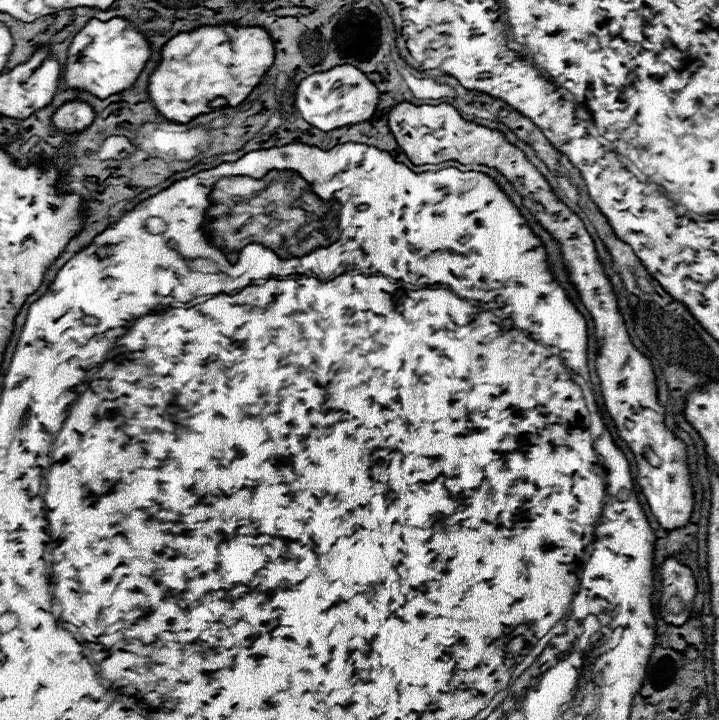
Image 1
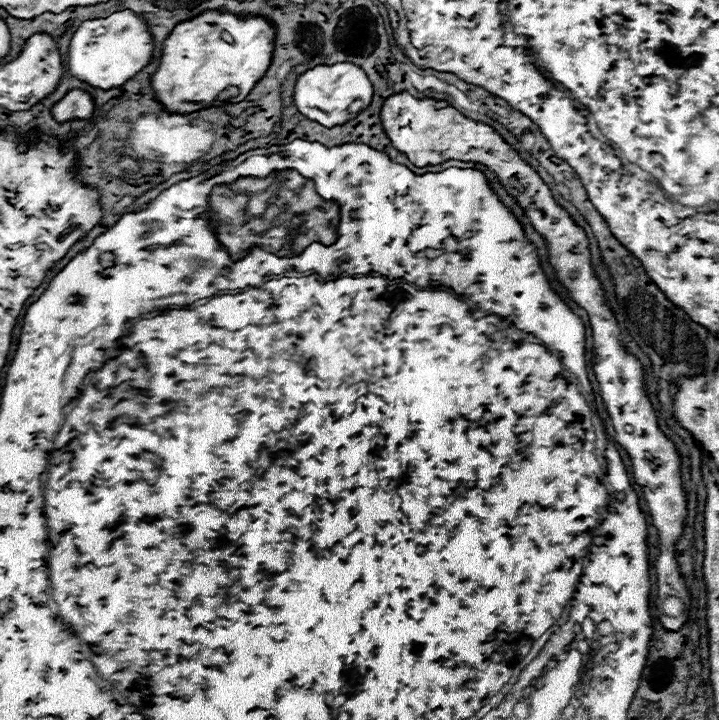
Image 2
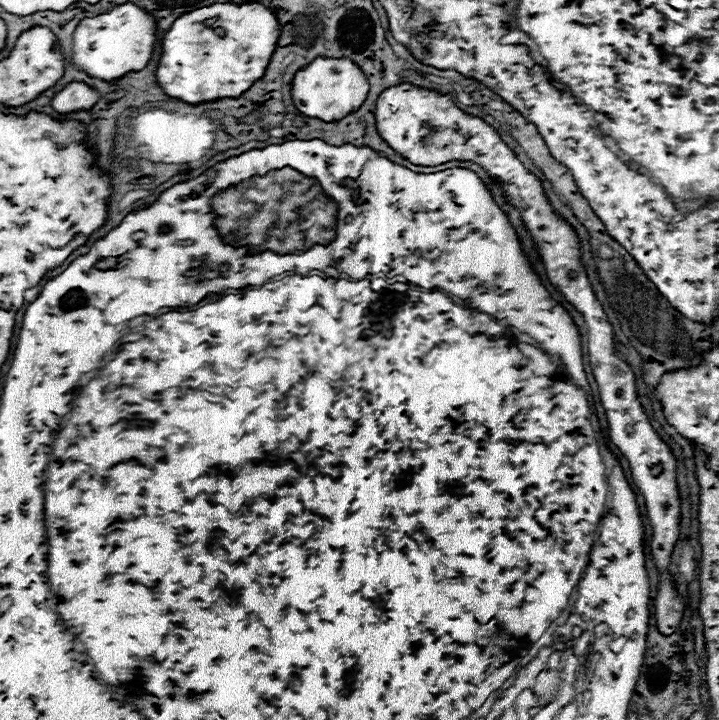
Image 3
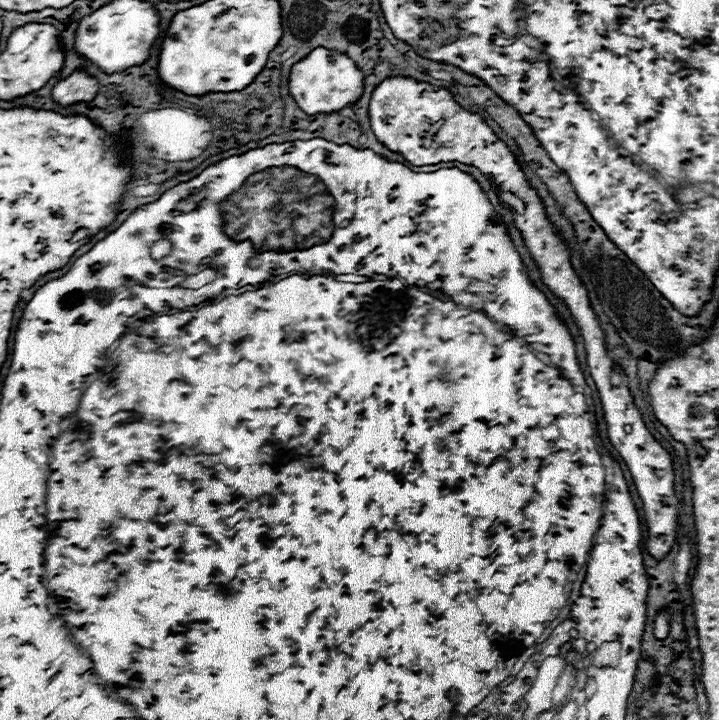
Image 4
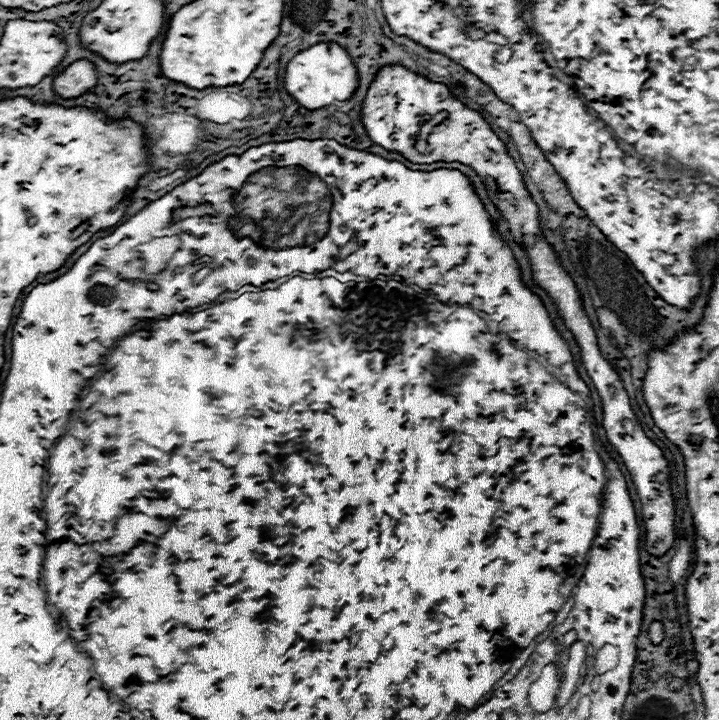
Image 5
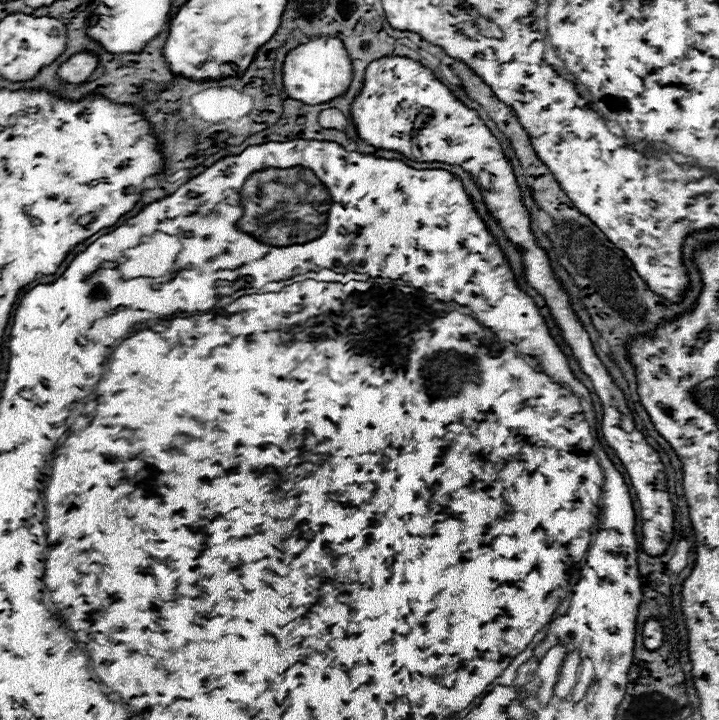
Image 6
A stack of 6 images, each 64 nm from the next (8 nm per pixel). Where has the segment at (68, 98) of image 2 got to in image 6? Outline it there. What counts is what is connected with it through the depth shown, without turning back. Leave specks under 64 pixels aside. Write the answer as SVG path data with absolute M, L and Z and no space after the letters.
M78 52L70 56L58 70L58 78L64 82L74 82L80 84L90 78L94 68L98 66L98 56L94 52Z

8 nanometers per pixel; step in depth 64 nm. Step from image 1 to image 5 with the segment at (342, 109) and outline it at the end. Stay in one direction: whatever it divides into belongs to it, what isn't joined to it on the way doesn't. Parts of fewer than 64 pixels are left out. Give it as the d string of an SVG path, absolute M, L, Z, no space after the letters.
M318 42L306 50L300 50L286 66L284 76L286 92L304 108L316 110L334 102L348 100L358 88L358 70L348 52L334 42Z

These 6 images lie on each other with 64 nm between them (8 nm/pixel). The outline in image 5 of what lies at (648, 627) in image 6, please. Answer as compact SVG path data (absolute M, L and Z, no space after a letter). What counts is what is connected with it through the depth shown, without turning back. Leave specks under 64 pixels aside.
M653 621L652 624L650 624L650 628L648 628L648 638L650 638L652 644L660 644L660 642L662 642L662 638L664 638L664 626L662 626L662 622Z

